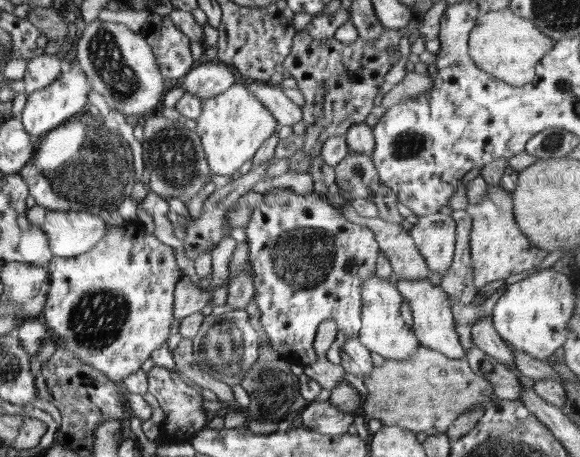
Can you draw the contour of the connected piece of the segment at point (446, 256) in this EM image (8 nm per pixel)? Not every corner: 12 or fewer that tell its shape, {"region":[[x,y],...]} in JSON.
{"region":[[450,212],[418,217],[409,233],[443,276],[455,254]]}

